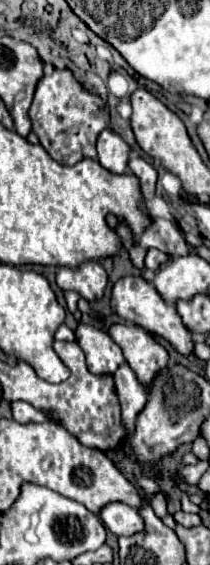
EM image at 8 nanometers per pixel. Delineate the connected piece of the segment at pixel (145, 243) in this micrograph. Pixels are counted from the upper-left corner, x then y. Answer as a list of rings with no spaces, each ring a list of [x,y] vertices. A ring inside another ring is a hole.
[[[153,217],[153,223],[147,227],[147,231],[139,235],[129,247],[129,255],[135,267],[143,267],[145,253],[149,248],[156,248],[175,257],[191,253],[183,231],[173,221],[159,219],[159,217]]]

